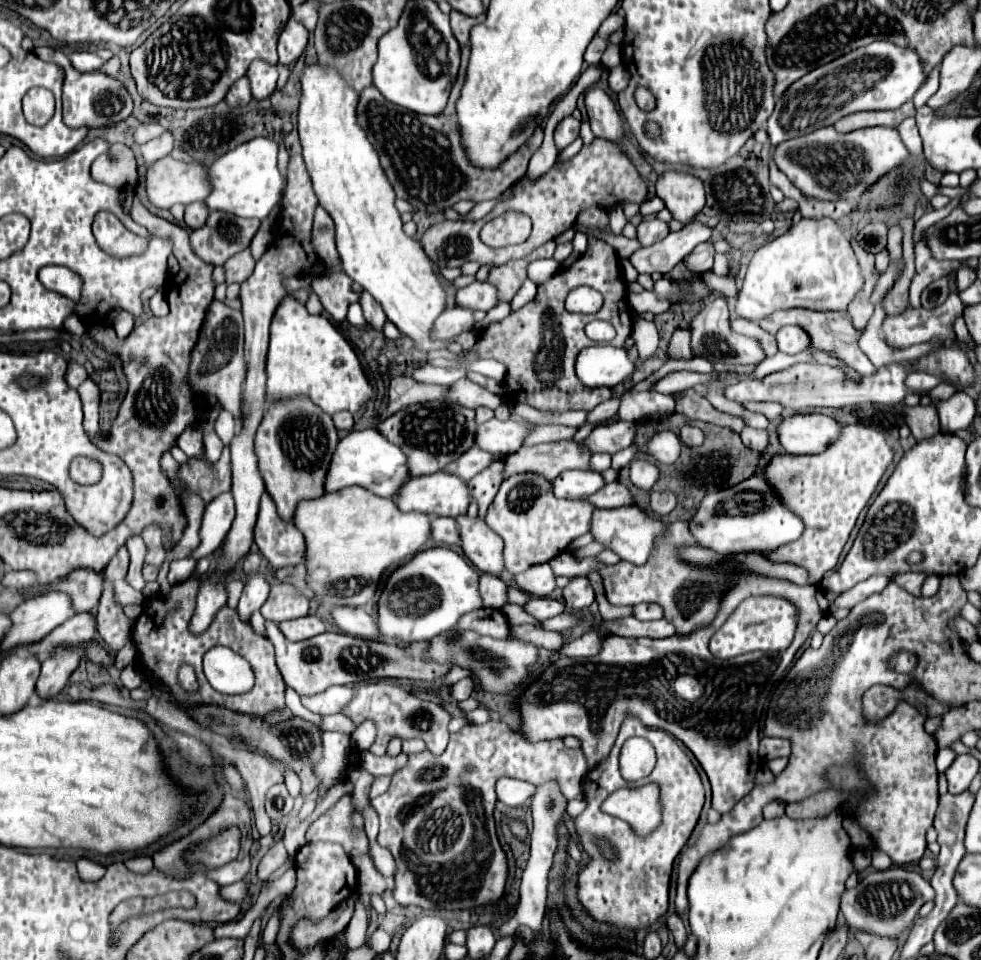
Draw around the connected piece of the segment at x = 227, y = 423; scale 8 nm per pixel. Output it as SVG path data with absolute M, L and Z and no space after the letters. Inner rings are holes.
M221 410L221 414L215 420L215 432L221 438L221 442L227 446L231 442L231 438L235 436L235 418L231 418L231 414L227 414L227 410Z

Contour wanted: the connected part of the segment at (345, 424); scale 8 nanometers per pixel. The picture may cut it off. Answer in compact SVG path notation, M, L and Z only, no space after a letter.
M341 410L339 414L333 414L331 418L339 430L349 430L353 426L353 416L347 414L347 410Z

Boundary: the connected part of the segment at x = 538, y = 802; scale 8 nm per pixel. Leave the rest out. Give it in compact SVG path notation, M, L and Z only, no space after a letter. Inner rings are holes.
M555 782L543 784L535 790L531 798L531 814L533 814L533 832L531 832L531 856L527 862L527 868L523 872L523 882L521 882L521 902L515 912L515 916L509 922L503 922L499 926L499 938L513 936L519 926L529 926L535 934L541 934L541 922L545 916L545 898L547 898L547 874L553 862L553 854L557 848L557 824L563 818L567 808L567 800L561 794L559 786Z

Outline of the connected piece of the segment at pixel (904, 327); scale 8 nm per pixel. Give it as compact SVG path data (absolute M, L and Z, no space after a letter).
M952 292L947 298L945 304L933 308L933 310L925 310L925 308L909 308L905 310L903 314L899 316L887 316L881 324L881 334L887 342L887 346L895 348L895 350L903 350L903 348L909 348L913 344L921 344L921 342L927 342L935 336L943 338L945 342L953 342L955 340L955 334L953 334L953 324L955 320L963 314L965 310L965 304L961 302L958 293Z

